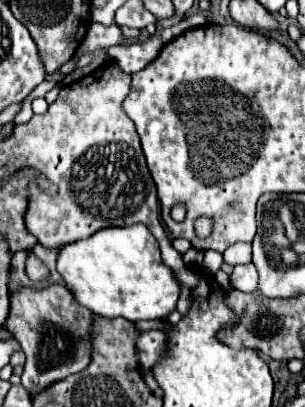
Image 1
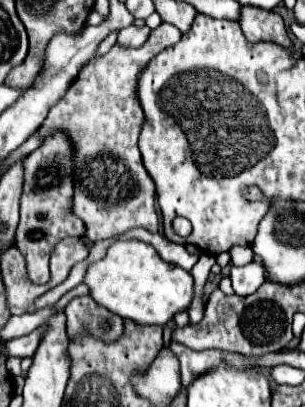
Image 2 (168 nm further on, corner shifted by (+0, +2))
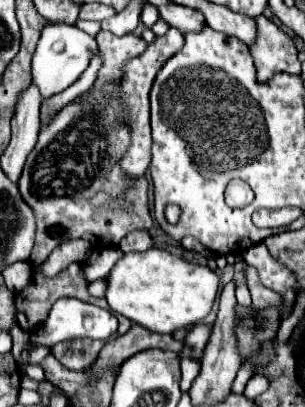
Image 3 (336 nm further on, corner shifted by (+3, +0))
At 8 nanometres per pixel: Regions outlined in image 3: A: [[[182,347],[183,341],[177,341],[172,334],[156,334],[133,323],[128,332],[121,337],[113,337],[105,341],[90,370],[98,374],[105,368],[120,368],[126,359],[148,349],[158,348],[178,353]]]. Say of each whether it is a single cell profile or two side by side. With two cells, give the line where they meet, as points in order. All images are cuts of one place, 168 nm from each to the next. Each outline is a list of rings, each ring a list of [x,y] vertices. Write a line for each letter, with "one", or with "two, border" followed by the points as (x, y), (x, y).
A: one

